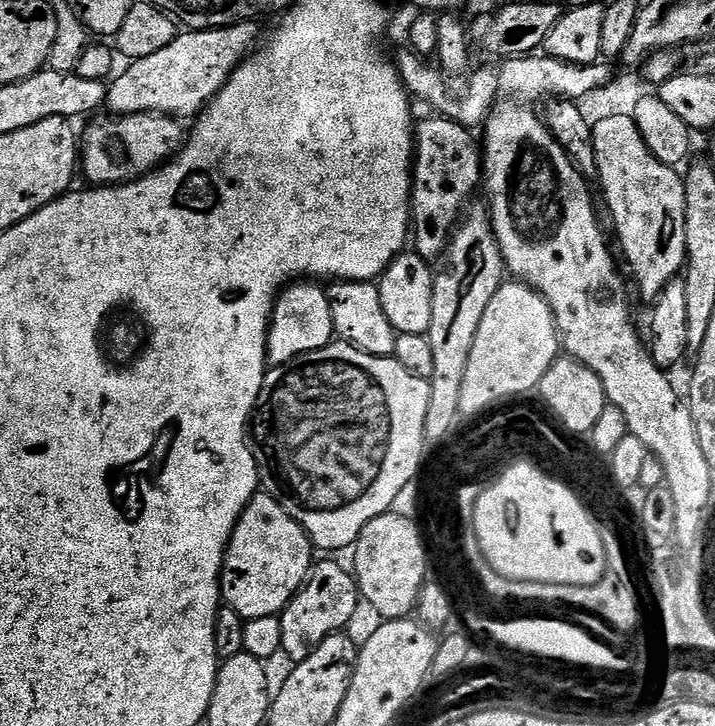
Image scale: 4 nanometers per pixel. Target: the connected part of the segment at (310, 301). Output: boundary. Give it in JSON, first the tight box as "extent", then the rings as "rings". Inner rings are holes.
{"extent":[268,282,333,365],"rings":[[[293,282],[287,285],[272,307],[272,319],[268,325],[269,365],[285,364],[307,352],[322,350],[333,340],[327,291],[316,282]]]}

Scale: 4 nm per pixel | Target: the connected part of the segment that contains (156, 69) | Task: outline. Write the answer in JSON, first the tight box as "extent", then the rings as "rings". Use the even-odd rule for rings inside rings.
{"extent":[107,22,257,118],"rings":[[[241,22],[229,28],[181,31],[170,46],[150,54],[150,58],[131,61],[120,77],[117,75],[108,84],[107,111],[117,117],[137,116],[143,112],[173,118],[199,116],[222,90],[232,71],[253,51],[257,43],[256,26],[252,22]]]}

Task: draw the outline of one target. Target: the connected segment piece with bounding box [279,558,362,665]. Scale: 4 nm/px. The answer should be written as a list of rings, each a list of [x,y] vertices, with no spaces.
[[[324,558],[324,561],[317,563],[313,567],[309,577],[305,580],[303,586],[296,591],[296,597],[288,605],[284,607],[284,611],[280,613],[280,625],[282,626],[282,646],[281,653],[292,659],[293,665],[301,664],[306,658],[310,658],[310,654],[314,649],[322,643],[328,636],[337,635],[352,619],[356,616],[356,603],[361,603],[362,597],[357,589],[356,582],[351,571],[348,572],[340,564],[335,564],[335,559]]]

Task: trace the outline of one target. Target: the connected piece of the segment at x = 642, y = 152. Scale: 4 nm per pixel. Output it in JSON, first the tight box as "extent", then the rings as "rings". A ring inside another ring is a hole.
{"extent":[592,115,686,302],"rings":[[[631,115],[604,116],[592,124],[594,154],[598,162],[598,184],[604,187],[604,196],[608,199],[608,208],[612,211],[612,220],[616,223],[616,236],[620,239],[620,248],[624,251],[624,260],[636,279],[642,295],[648,302],[655,301],[671,280],[681,275],[686,264],[686,190],[679,172],[673,165],[664,164],[651,152],[633,122]]]}

